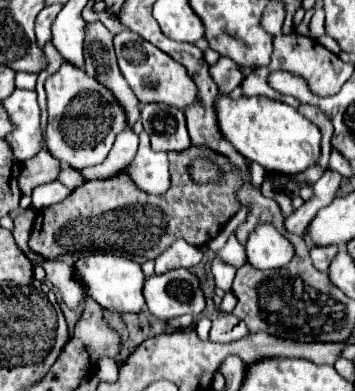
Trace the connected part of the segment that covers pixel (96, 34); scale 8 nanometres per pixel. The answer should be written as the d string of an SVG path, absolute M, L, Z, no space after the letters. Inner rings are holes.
M100 21L86 25L84 71L94 79L98 79L104 87L108 87L116 95L116 99L126 111L128 127L132 127L140 119L140 103L132 93L132 89L128 89L128 83L124 81L116 65L112 39L114 35Z

